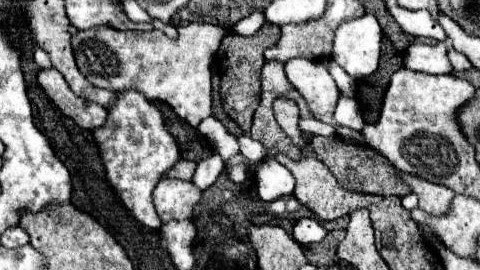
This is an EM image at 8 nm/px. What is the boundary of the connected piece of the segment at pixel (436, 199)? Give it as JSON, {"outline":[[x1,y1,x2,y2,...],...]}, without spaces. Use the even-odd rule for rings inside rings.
{"outline":[[399,173,399,175,403,177,403,181,407,181,407,185,411,185,413,193,419,195,421,209,431,211,431,213,447,213,451,197,455,195,451,189,423,181,423,179,413,177,413,175,405,175,405,173]]}

